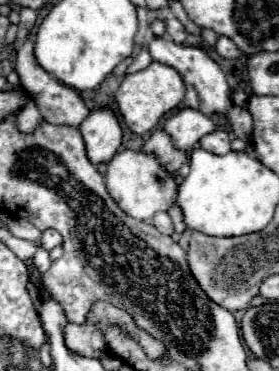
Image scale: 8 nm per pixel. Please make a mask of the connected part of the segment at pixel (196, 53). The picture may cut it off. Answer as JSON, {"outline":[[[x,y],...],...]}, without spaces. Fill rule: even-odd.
{"outline":[[[153,36],[149,46],[147,46],[151,58],[155,62],[161,62],[161,64],[167,64],[171,68],[175,68],[183,80],[185,80],[185,86],[187,86],[187,94],[185,94],[185,106],[189,108],[197,108],[199,112],[203,114],[221,114],[229,120],[231,128],[233,128],[233,134],[241,140],[251,140],[251,134],[253,134],[253,116],[247,108],[241,108],[233,102],[231,98],[231,88],[225,80],[225,74],[223,70],[201,50],[201,48],[195,48],[195,46],[183,46],[183,44],[175,44],[173,40],[167,40],[165,36]]]}

